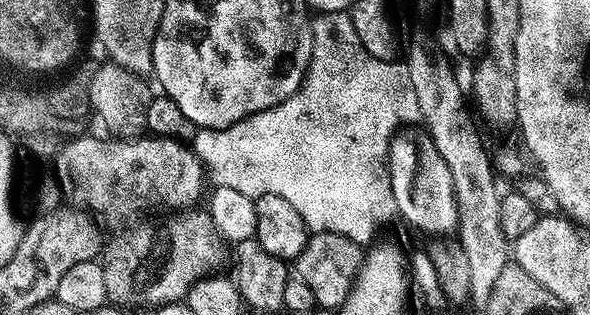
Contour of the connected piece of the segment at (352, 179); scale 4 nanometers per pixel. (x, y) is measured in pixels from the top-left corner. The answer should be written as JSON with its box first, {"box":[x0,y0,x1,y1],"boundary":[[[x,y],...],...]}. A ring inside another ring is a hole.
{"box":[193,80,415,246],"boundary":[[[387,80],[387,84],[307,84],[307,88],[298,88],[292,96],[285,98],[285,102],[281,102],[269,110],[261,110],[233,126],[202,129],[193,151],[196,159],[202,165],[206,179],[214,187],[230,186],[231,189],[238,190],[240,194],[249,194],[254,197],[277,194],[277,198],[285,198],[285,202],[290,202],[293,205],[293,210],[297,210],[297,214],[301,214],[301,218],[311,232],[341,234],[353,242],[367,246],[372,243],[371,238],[375,234],[375,227],[382,220],[396,215],[391,175],[387,169],[387,151],[391,145],[391,137],[399,130],[400,126],[411,126],[411,116],[415,116],[415,108],[411,108],[411,104],[407,104],[407,92],[403,92],[403,88],[399,88],[399,84],[395,84],[395,80]]]}

